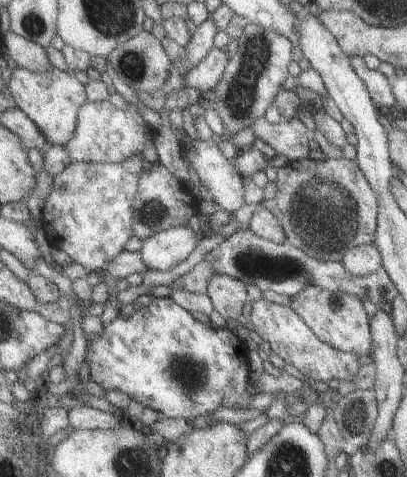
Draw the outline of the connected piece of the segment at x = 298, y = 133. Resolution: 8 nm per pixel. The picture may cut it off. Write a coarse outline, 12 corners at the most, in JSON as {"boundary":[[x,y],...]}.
{"boundary":[[297,117],[249,128],[289,161],[309,157],[312,133]]}

